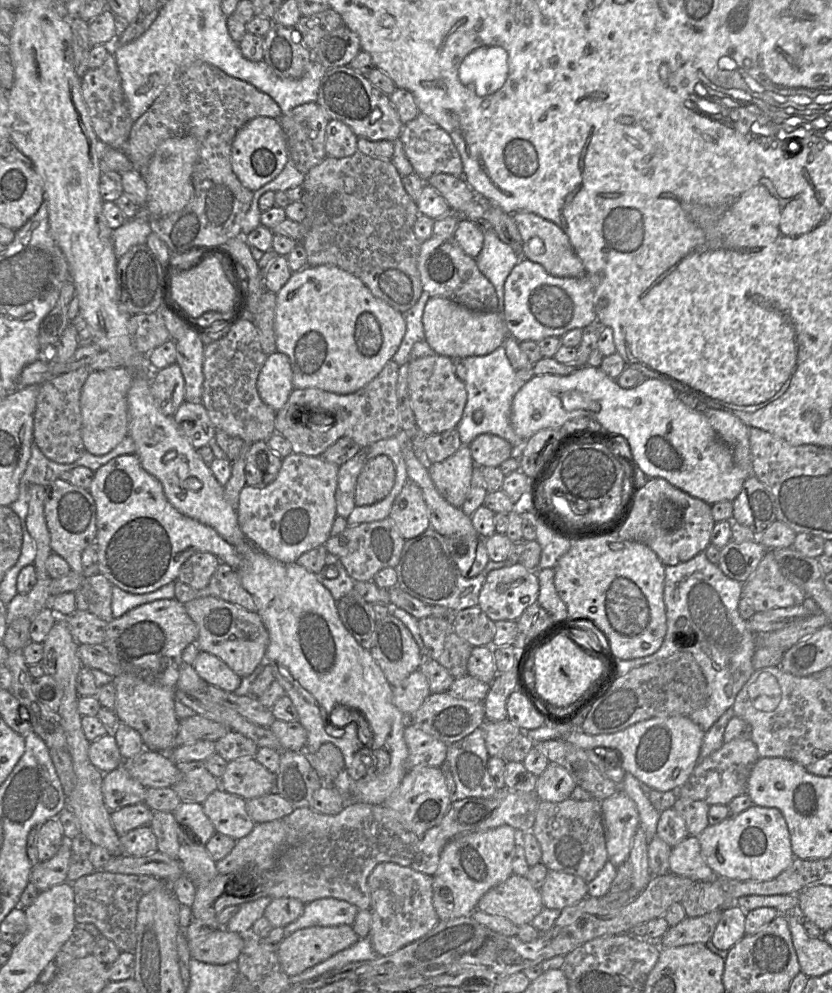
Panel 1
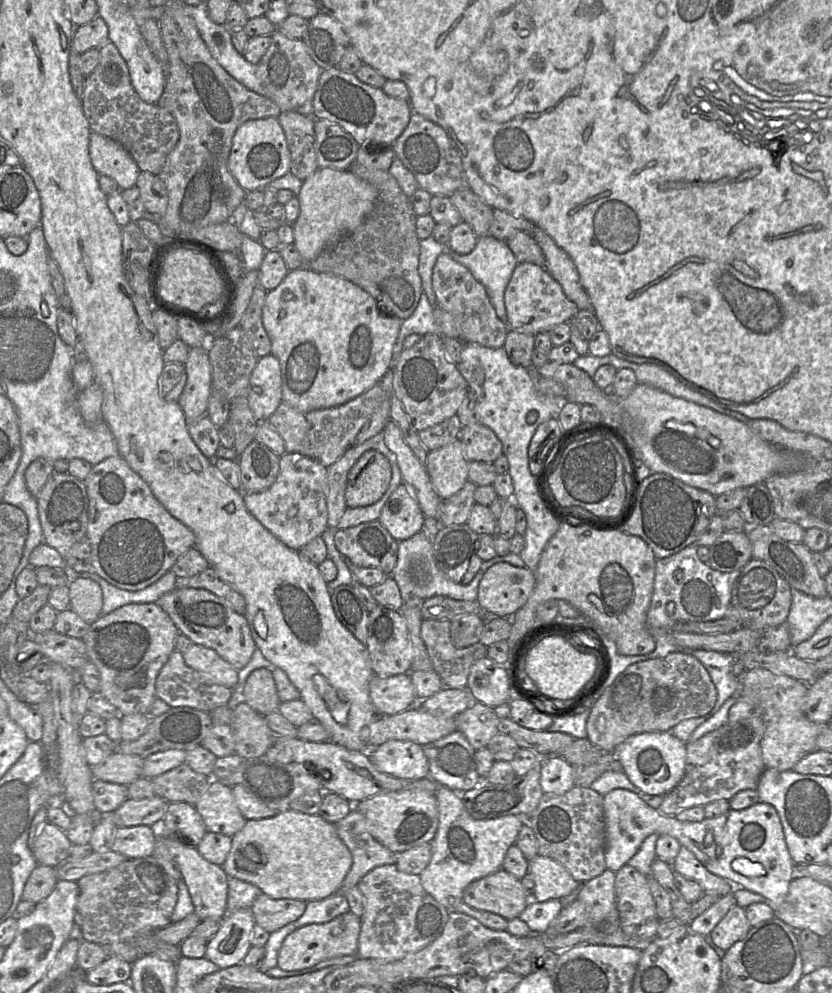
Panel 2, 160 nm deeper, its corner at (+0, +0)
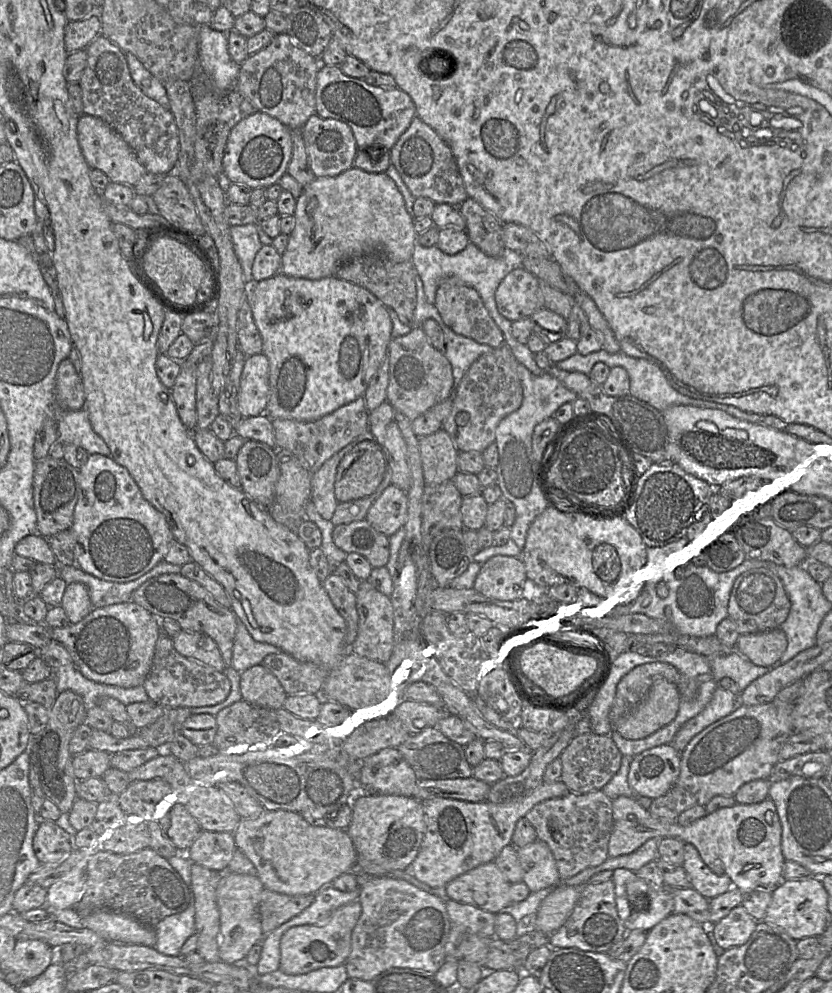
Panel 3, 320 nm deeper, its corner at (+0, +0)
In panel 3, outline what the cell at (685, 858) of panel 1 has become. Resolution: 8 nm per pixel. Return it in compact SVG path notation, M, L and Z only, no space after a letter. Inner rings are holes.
M690 843L684 844L684 862L690 886L708 900L713 899L733 887L728 876L715 874L702 860L697 849Z

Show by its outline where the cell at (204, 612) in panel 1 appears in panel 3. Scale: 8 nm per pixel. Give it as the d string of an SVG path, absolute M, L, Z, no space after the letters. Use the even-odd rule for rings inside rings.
M162 574L149 579L136 589L131 595L131 602L145 608L160 621L176 621L182 631L209 636L217 643L225 666L232 667L237 616L232 610L218 604L213 596L197 582L181 574Z

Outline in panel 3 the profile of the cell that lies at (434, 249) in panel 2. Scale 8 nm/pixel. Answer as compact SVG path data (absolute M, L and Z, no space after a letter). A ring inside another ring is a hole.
M417 241L412 254L412 263L415 266L417 275L420 277L426 299L434 305L437 287L443 279L456 277L461 282L473 287L480 295L484 306L488 310L491 318L502 331L504 341L509 346L517 361L523 364L534 375L540 376L544 371L537 365L533 353L526 344L518 342L511 333L512 322L503 317L497 309L495 302L495 292L509 269L509 255L492 257L485 254L475 244L469 243L467 247L455 255L448 255L441 251L437 246L424 247Z

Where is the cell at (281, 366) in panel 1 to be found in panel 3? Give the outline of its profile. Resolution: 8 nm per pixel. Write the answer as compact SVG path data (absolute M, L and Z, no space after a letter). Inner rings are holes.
M263 353L246 357L238 393L238 408L243 418L266 413L269 370L268 358Z

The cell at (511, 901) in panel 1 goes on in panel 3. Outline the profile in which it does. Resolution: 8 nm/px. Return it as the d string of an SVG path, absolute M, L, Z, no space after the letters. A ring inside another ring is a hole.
M488 862L451 880L442 894L446 899L497 914L512 904L510 886L498 866Z

